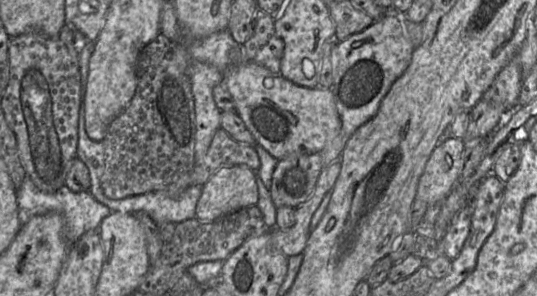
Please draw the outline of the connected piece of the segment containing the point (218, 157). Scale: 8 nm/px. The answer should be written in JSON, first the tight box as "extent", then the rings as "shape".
{"extent":[192,128,260,186],"shape":[[[219,128],[202,163],[194,165],[192,186],[203,186],[218,169],[232,165],[245,165],[257,171],[260,159],[253,146],[234,140],[225,130]]]}

